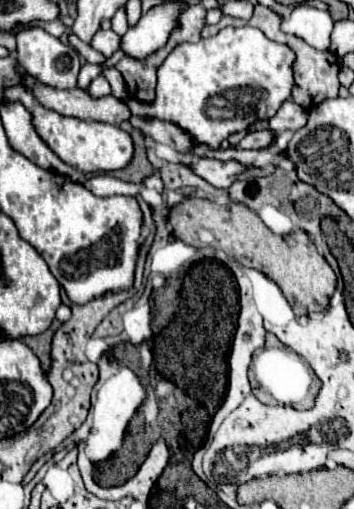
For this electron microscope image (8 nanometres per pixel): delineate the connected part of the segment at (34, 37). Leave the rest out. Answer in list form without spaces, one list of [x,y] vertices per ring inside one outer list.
[[[32,28],[32,30],[24,30],[16,36],[18,40],[18,62],[26,68],[28,74],[32,74],[38,82],[54,86],[54,88],[76,88],[76,78],[80,72],[80,58],[76,48],[72,48],[70,44],[62,44],[58,38],[50,36],[46,30],[42,28]]]

